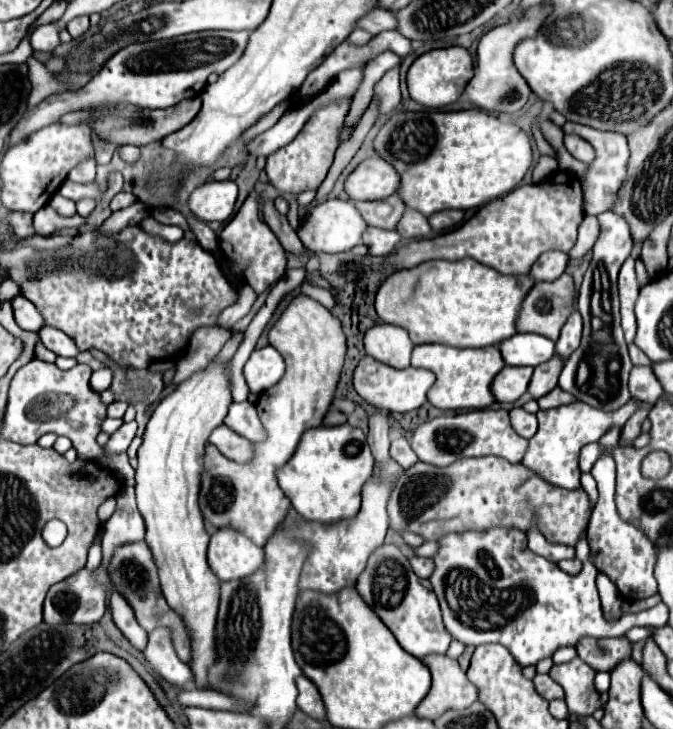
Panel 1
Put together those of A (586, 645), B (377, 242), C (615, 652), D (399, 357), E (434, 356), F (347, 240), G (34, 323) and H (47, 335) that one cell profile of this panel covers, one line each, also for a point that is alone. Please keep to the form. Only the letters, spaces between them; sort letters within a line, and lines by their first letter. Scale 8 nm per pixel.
A C
B
D
E
F
G
H

